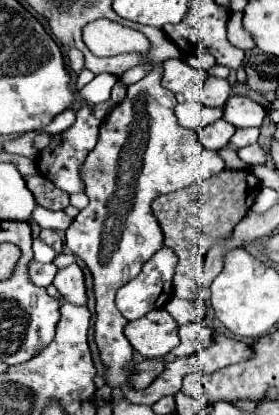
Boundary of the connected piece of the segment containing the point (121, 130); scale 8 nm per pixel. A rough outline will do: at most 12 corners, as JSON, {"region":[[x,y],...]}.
{"region":[[161,63],[83,163],[65,245],[93,273],[109,387],[133,347],[115,293],[163,247],[151,201],[225,169],[179,127]]}

